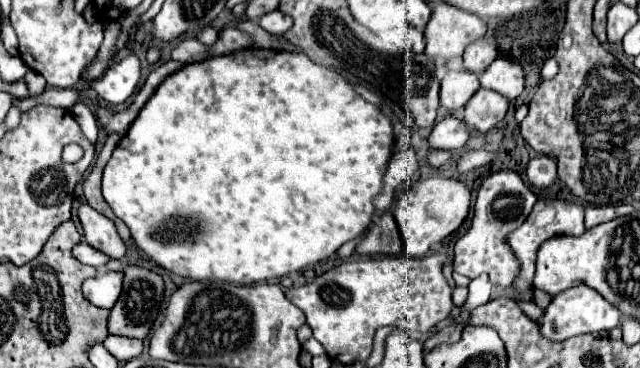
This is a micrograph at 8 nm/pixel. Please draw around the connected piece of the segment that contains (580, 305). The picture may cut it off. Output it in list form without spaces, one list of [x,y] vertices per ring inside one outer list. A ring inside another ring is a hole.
[[[577,285],[577,287],[571,287],[563,293],[555,295],[553,301],[549,303],[549,307],[545,309],[543,317],[537,321],[539,331],[551,341],[565,341],[575,335],[613,329],[613,327],[619,327],[619,323],[621,323],[619,309],[609,305],[595,289],[591,289],[587,285]]]

